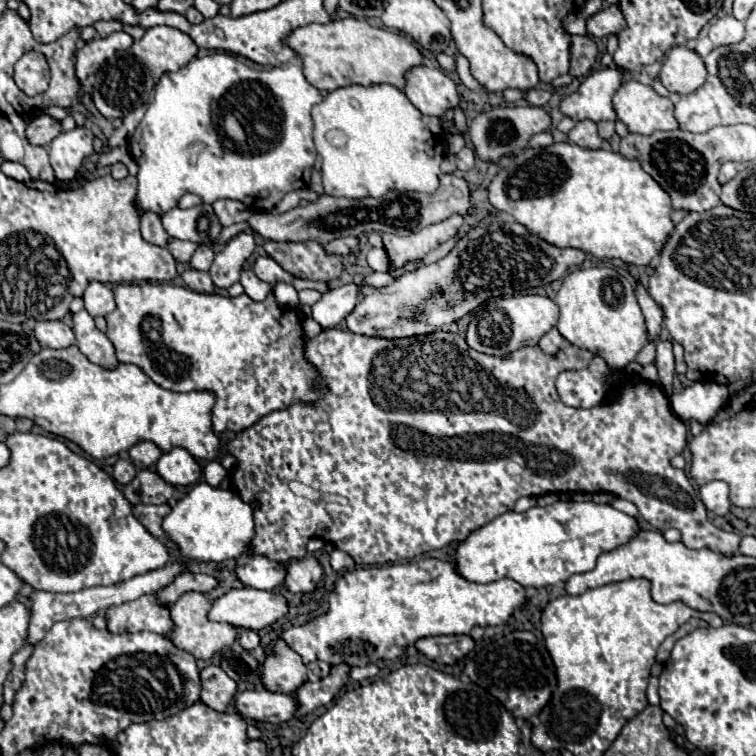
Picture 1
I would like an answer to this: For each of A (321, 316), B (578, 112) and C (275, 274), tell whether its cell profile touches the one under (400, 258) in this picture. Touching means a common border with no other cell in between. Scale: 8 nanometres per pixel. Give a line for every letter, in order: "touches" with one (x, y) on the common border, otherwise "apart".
A: apart
B: apart
C: apart

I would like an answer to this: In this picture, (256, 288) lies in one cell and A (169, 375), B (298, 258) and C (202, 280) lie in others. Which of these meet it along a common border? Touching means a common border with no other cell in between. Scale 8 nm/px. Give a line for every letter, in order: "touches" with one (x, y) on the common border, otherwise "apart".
A: touches (256, 300)
B: apart
C: apart

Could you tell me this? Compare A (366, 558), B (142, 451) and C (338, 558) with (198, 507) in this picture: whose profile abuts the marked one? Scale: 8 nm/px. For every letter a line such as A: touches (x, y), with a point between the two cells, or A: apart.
A: touches (252, 511)
B: apart
C: apart

